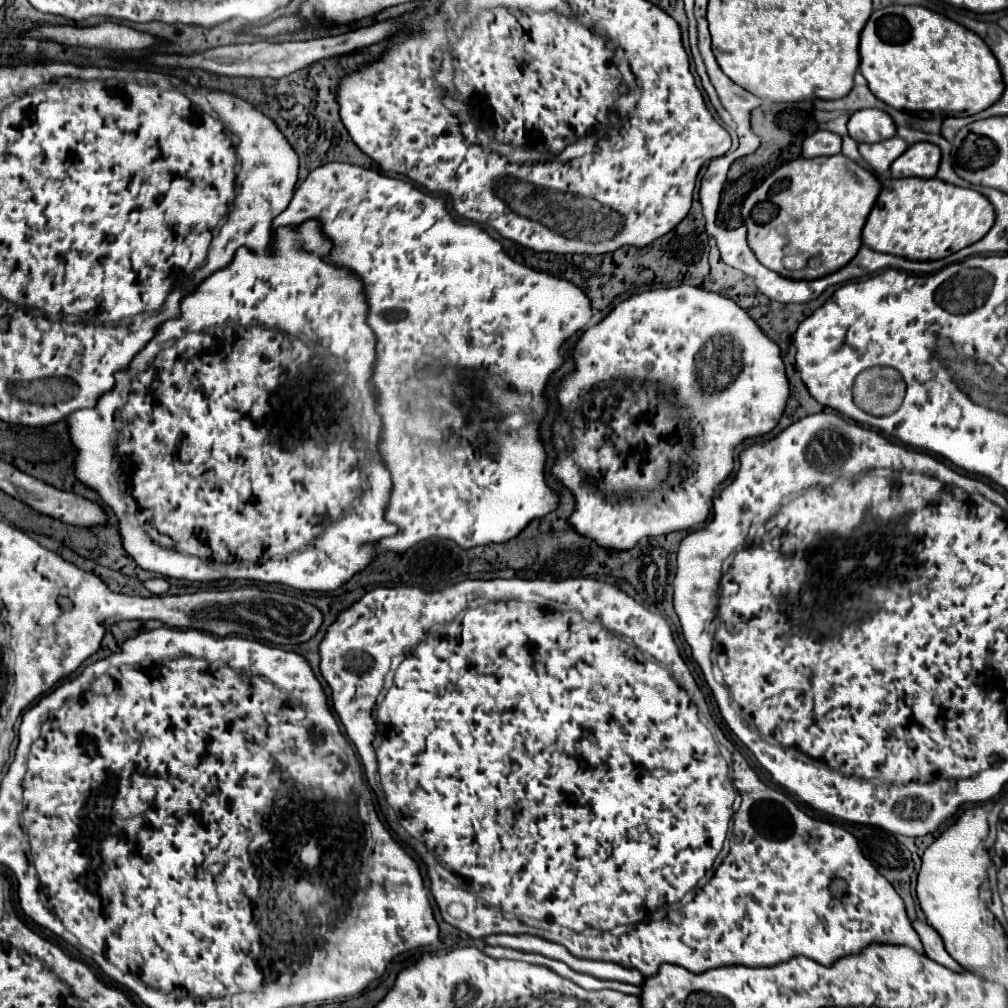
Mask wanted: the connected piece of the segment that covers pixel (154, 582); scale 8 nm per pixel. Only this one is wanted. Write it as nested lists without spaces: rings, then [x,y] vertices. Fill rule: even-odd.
[[[152,578],[152,580],[146,580],[144,586],[152,592],[152,594],[164,594],[168,590],[168,582],[164,578]]]

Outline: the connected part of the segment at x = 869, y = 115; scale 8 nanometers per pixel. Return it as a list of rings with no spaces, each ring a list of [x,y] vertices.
[[[866,108],[866,110],[858,110],[850,116],[848,132],[858,144],[882,142],[896,134],[896,126],[894,126],[894,120],[886,112]]]

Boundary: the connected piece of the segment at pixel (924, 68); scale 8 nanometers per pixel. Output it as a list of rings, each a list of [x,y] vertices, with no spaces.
[[[894,4],[872,12],[860,38],[860,72],[878,100],[904,112],[944,110],[948,114],[970,116],[992,106],[1004,92],[1000,66],[984,40],[958,22],[924,6]]]

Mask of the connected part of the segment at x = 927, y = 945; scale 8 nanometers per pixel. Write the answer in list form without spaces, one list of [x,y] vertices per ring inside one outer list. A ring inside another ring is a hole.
[[[914,920],[912,922],[912,926],[914,926],[914,930],[918,932],[918,936],[920,936],[920,940],[922,940],[922,944],[924,944],[924,952],[932,958],[932,960],[936,960],[938,964],[942,964],[942,966],[948,966],[950,970],[960,970],[960,966],[952,960],[952,956],[944,950],[944,944],[942,944],[942,938],[940,938],[940,934],[930,926],[930,924],[926,924],[926,922],[922,922],[922,920]]]

